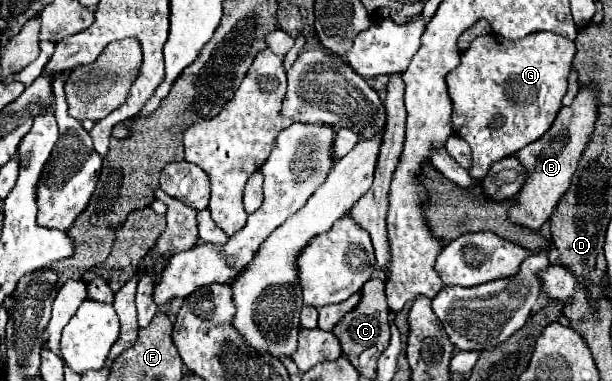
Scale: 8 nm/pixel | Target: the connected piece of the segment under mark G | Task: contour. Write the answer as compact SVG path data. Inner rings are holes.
M537 32L523 40L507 40L491 34L479 36L479 40L471 42L471 48L461 56L461 64L447 76L447 86L453 102L453 130L473 150L473 166L469 170L473 180L483 180L493 162L513 156L517 150L539 140L551 128L567 92L567 76L573 56L575 42L551 32Z

